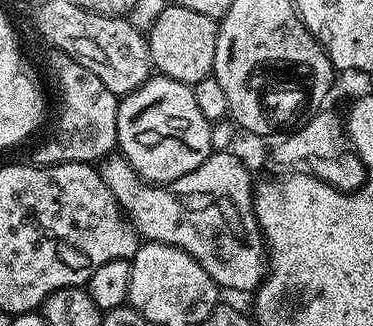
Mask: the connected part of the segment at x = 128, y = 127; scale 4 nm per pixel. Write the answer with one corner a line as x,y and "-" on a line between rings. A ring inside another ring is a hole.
155,74
137,90
120,99
117,110
117,138
119,139
117,148
142,180
146,180
149,184
168,184
197,170
197,166
201,166
201,162
205,162
211,156
212,125
212,121
207,120
205,114
201,114
201,109
197,107
197,98
192,85

